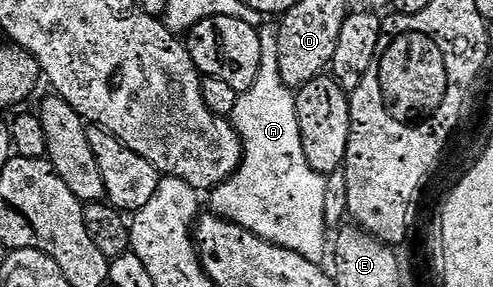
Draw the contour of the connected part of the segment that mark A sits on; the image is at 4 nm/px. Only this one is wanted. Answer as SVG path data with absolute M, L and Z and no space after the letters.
M263 71L259 75L255 75L255 83L251 83L251 87L246 93L238 93L237 102L235 103L235 111L231 115L233 126L237 128L237 134L241 140L241 166L234 171L230 177L212 190L207 197L207 205L211 208L212 216L221 217L224 221L235 223L239 227L243 227L247 231L251 231L255 235L259 235L264 241L269 241L273 245L278 245L284 249L295 251L296 254L303 255L308 262L321 265L324 257L327 257L329 247L329 235L327 239L327 226L323 219L324 214L324 192L326 191L325 177L311 167L311 163L307 163L307 155L303 155L303 139L299 135L299 115L297 114L297 98L294 90L287 87L285 83L280 81L276 76L270 75Z

